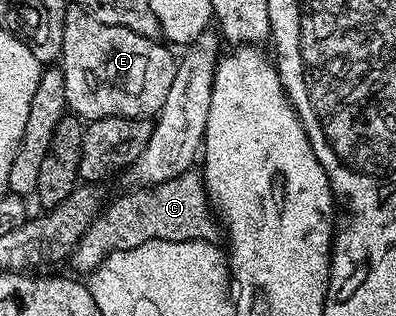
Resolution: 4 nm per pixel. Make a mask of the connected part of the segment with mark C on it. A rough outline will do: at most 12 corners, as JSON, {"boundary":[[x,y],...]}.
{"boundary":[[200,172],[108,202],[71,264],[219,233]]}

